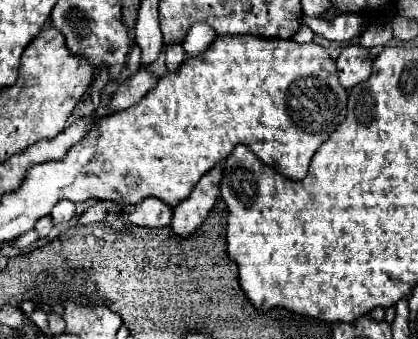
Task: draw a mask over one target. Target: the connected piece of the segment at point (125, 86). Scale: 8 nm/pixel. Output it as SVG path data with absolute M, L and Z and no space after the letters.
M140 69L132 79L124 81L118 85L118 91L112 97L112 107L116 111L120 109L128 109L132 105L136 105L148 91L152 91L158 83L158 77Z

